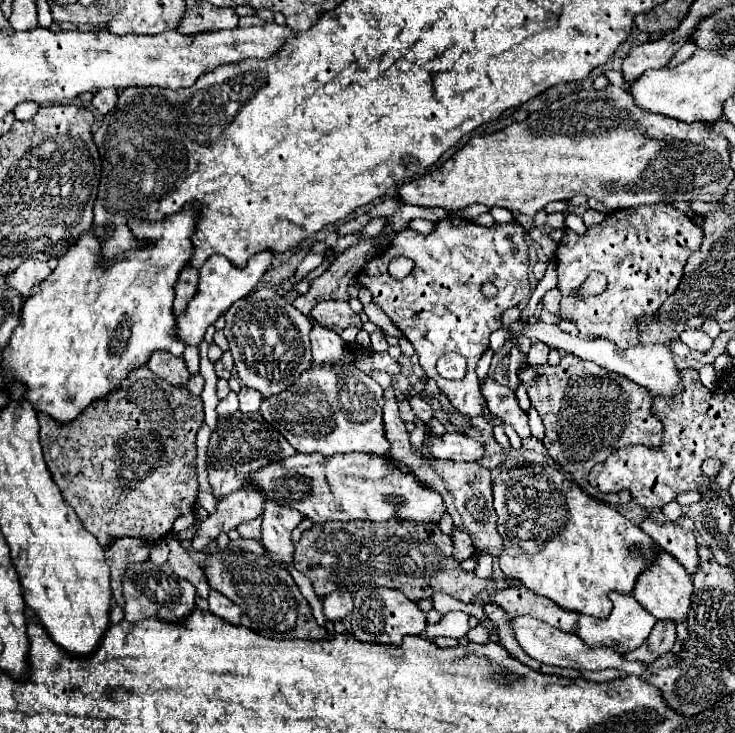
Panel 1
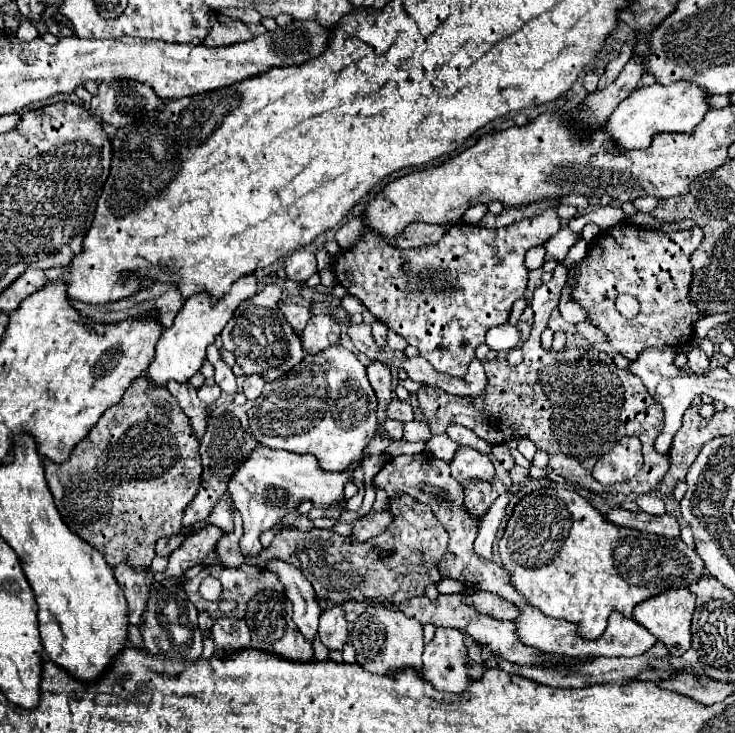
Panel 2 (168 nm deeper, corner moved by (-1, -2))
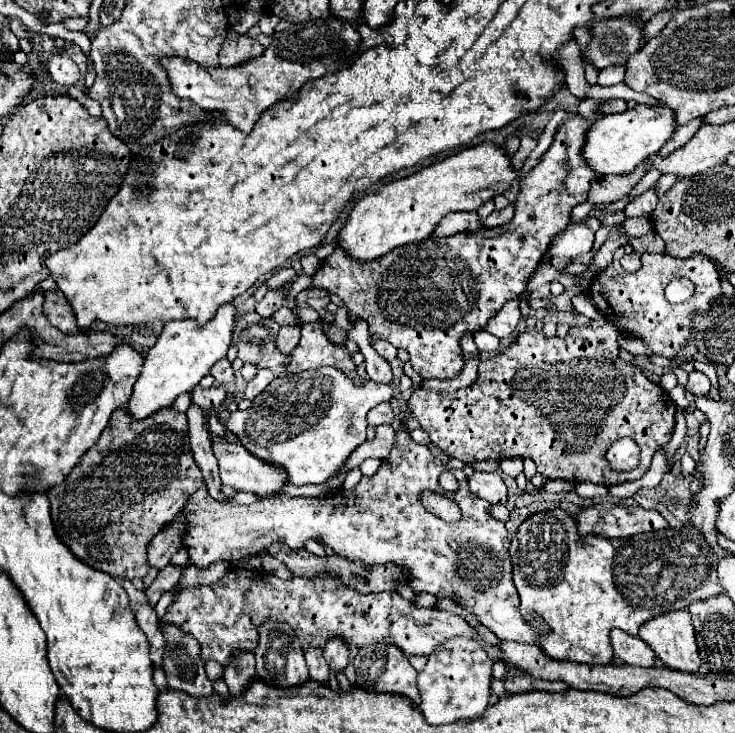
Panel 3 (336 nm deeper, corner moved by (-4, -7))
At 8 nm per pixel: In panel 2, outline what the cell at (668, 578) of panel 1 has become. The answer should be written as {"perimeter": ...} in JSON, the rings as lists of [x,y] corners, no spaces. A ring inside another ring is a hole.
{"perimeter":[[[678,588],[678,590],[666,590],[666,594],[660,594],[658,598],[648,598],[648,602],[636,606],[634,620],[650,634],[654,634],[656,640],[668,648],[670,656],[682,656],[692,642],[692,632],[690,632],[692,612],[694,612],[694,594],[690,594],[688,588]]]}

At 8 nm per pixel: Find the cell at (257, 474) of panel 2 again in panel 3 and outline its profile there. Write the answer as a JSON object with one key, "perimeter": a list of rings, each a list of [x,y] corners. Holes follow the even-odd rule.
{"perimeter":[[[213,437],[213,451],[215,451],[215,457],[219,459],[221,483],[233,487],[235,491],[245,491],[245,493],[253,493],[263,499],[267,497],[271,499],[271,497],[279,497],[281,489],[289,485],[289,477],[285,477],[283,467],[277,467],[275,463],[265,463],[263,459],[255,459],[255,455],[249,453],[243,445],[227,443],[223,439]]]}

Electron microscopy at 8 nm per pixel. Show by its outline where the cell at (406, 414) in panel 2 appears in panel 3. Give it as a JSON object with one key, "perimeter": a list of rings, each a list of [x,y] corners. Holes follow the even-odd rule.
{"perimeter":[[[379,403],[377,407],[373,407],[371,411],[369,411],[369,425],[373,425],[373,427],[377,427],[377,425],[391,425],[393,421],[395,421],[395,413],[393,413],[393,409],[391,409],[391,405],[389,403]]]}

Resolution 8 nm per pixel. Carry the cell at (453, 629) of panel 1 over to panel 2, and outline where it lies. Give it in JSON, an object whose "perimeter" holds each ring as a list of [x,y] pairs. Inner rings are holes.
{"perimeter":[[[436,630],[434,640],[424,648],[422,660],[422,676],[438,692],[462,694],[472,682],[468,674],[470,656],[458,630]]]}

